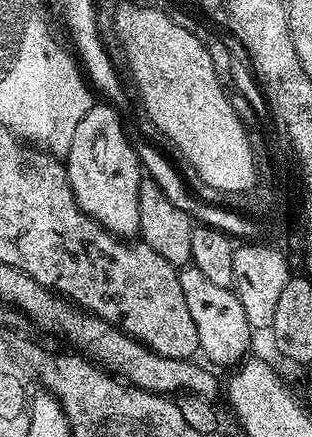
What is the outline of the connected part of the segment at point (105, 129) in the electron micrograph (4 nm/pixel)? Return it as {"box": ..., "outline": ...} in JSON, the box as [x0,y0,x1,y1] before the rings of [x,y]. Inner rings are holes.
{"box":[64,104,144,236],"outline":[[[110,104],[91,105],[90,110],[76,124],[72,148],[64,156],[66,175],[72,192],[86,214],[112,234],[134,236],[140,224],[140,184],[144,171],[138,160],[138,151],[122,131],[119,111]]]}

